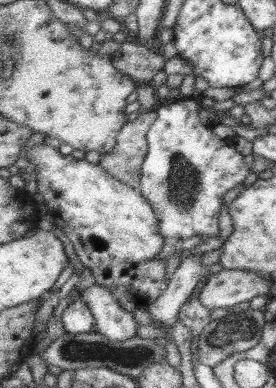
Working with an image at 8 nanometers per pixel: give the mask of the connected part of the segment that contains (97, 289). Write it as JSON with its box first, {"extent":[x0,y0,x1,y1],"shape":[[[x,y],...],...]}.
{"extent":[80,283,140,342],"shape":[[[95,283],[80,294],[81,300],[88,305],[93,314],[94,332],[119,342],[137,336],[137,328],[140,325],[135,321],[132,313],[124,310],[112,298],[107,288]]]}

